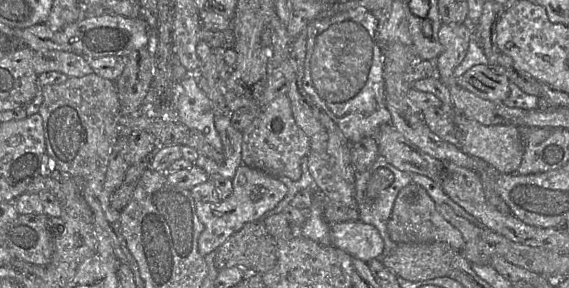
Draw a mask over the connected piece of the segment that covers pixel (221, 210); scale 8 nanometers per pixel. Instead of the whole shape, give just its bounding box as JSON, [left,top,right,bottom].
[196,163,287,257]

